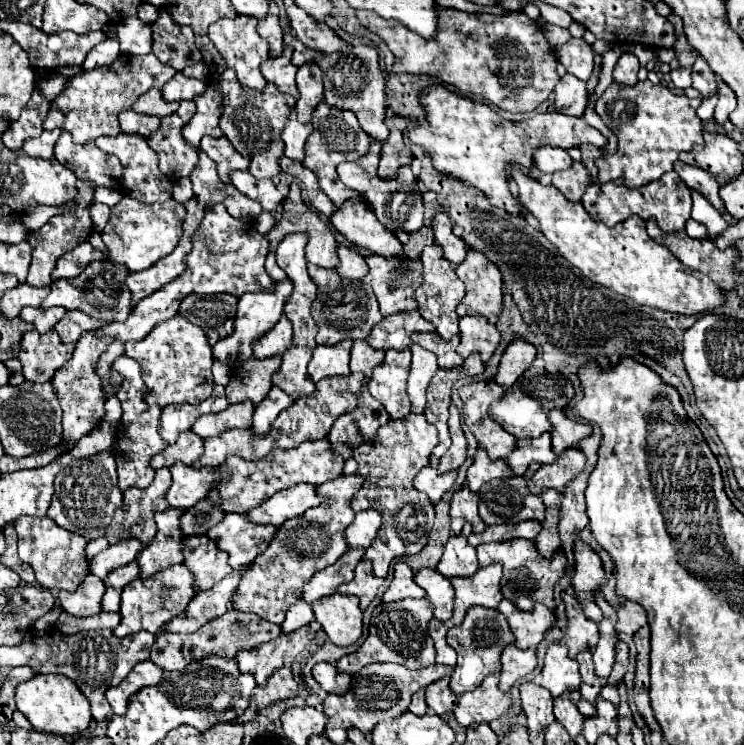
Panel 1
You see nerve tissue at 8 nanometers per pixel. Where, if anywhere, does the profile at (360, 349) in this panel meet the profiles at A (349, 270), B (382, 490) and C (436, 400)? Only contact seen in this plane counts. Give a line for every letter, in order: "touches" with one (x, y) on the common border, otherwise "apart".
A: apart
B: apart
C: apart

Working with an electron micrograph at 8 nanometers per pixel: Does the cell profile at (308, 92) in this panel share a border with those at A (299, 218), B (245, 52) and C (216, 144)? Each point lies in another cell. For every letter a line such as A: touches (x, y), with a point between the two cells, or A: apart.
A: apart
B: apart
C: apart

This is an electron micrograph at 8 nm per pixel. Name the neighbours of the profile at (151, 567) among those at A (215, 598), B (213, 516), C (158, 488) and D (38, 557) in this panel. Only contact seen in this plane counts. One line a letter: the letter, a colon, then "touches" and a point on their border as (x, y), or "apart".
A: apart
B: touches (179, 525)
C: touches (155, 524)
D: apart

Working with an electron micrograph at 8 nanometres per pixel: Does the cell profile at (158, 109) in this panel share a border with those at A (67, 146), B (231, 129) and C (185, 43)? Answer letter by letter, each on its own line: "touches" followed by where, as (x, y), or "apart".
A: apart
B: apart
C: apart

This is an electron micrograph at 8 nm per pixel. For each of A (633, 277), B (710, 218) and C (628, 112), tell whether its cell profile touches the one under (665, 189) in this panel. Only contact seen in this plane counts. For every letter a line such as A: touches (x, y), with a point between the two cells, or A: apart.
A: touches (604, 221)
B: touches (691, 203)
C: touches (632, 187)

